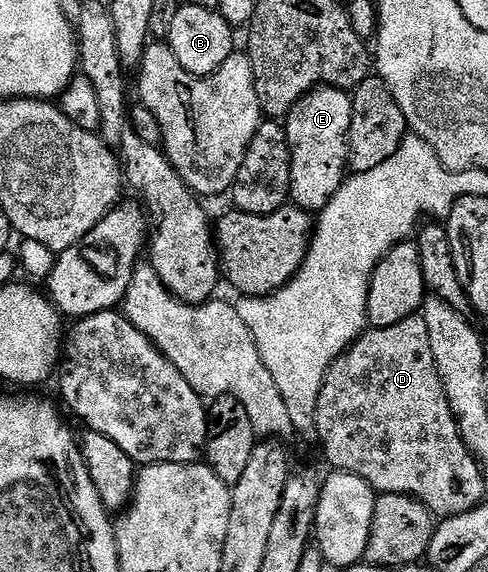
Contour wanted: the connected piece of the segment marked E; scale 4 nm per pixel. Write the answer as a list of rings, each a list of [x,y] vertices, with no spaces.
[[[315,88],[284,118],[284,135],[290,146],[292,178],[290,200],[293,207],[318,214],[332,202],[336,190],[348,178],[352,96],[340,88]]]

